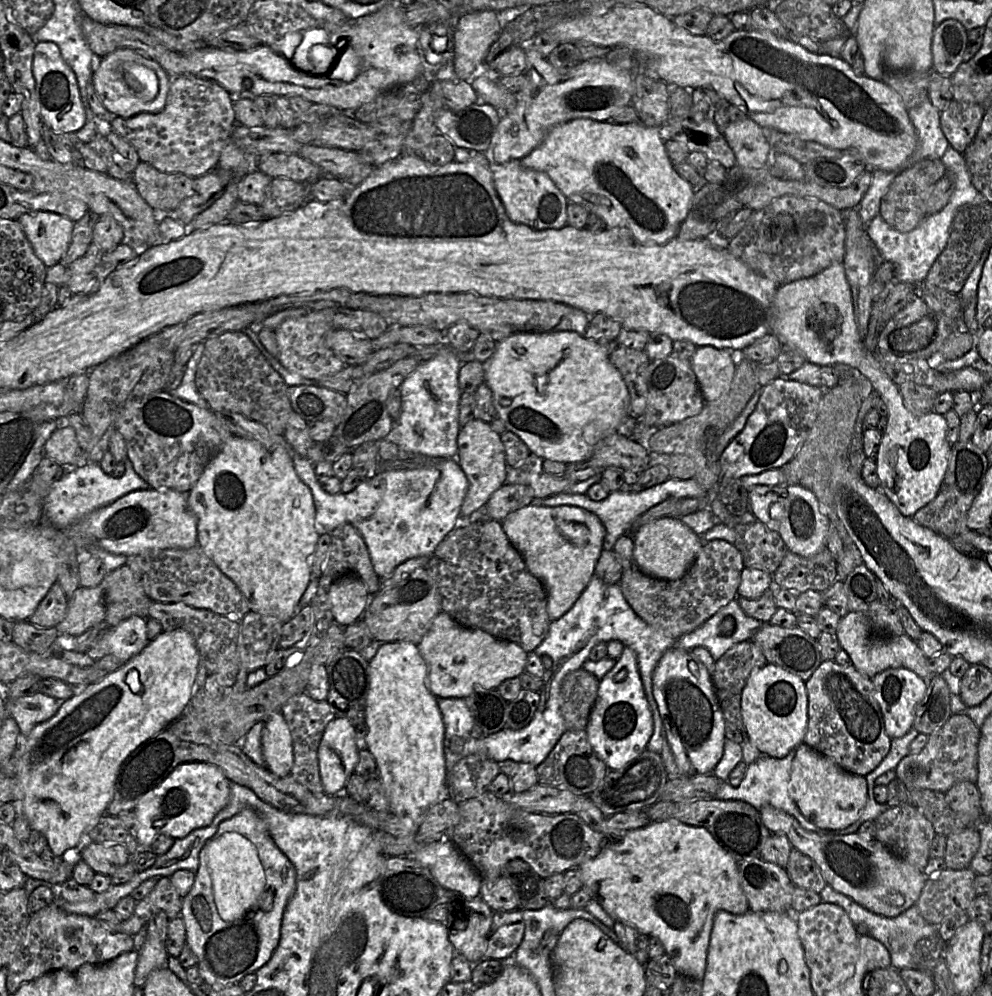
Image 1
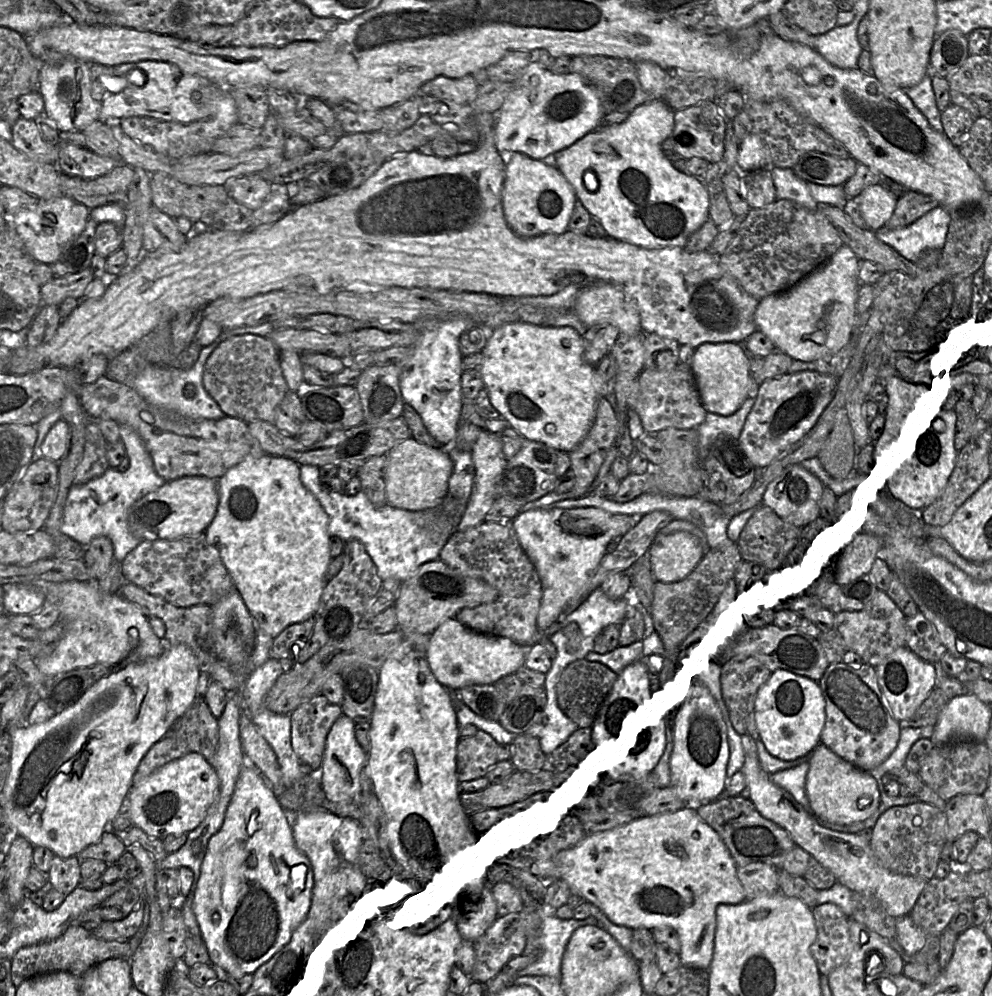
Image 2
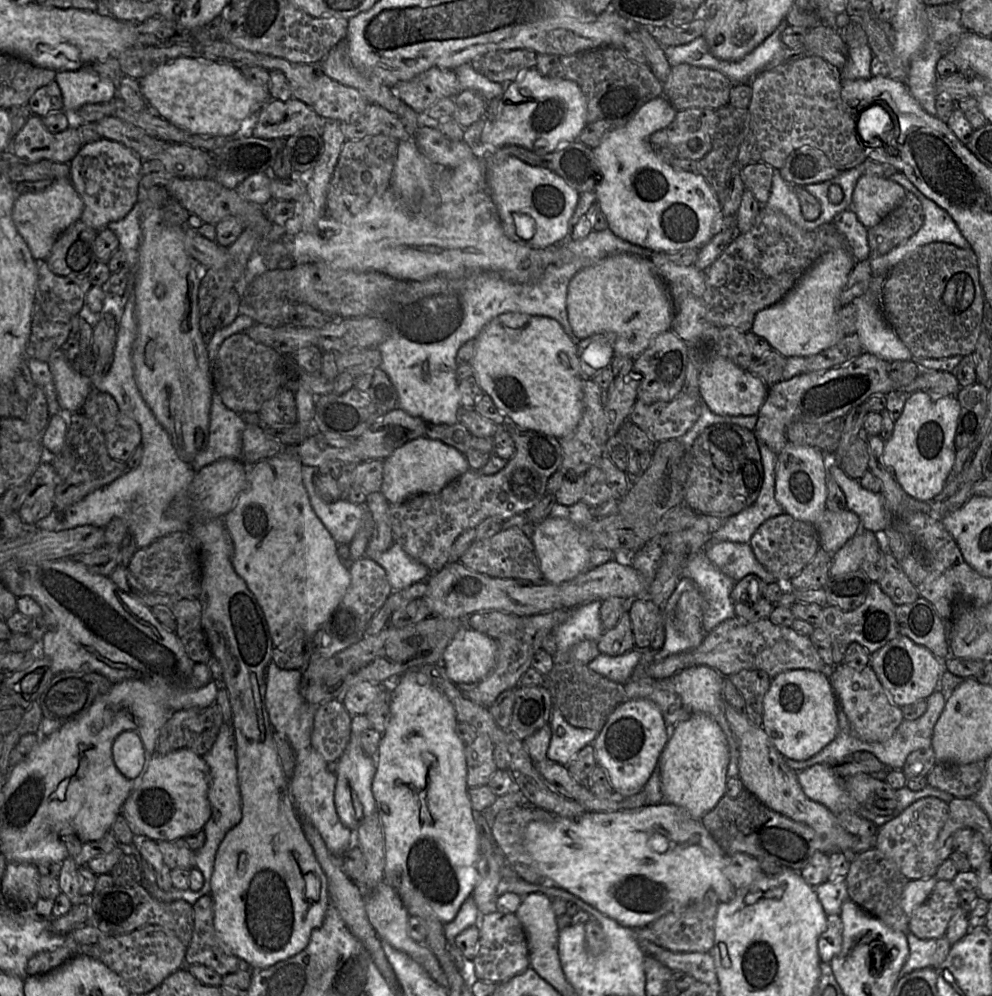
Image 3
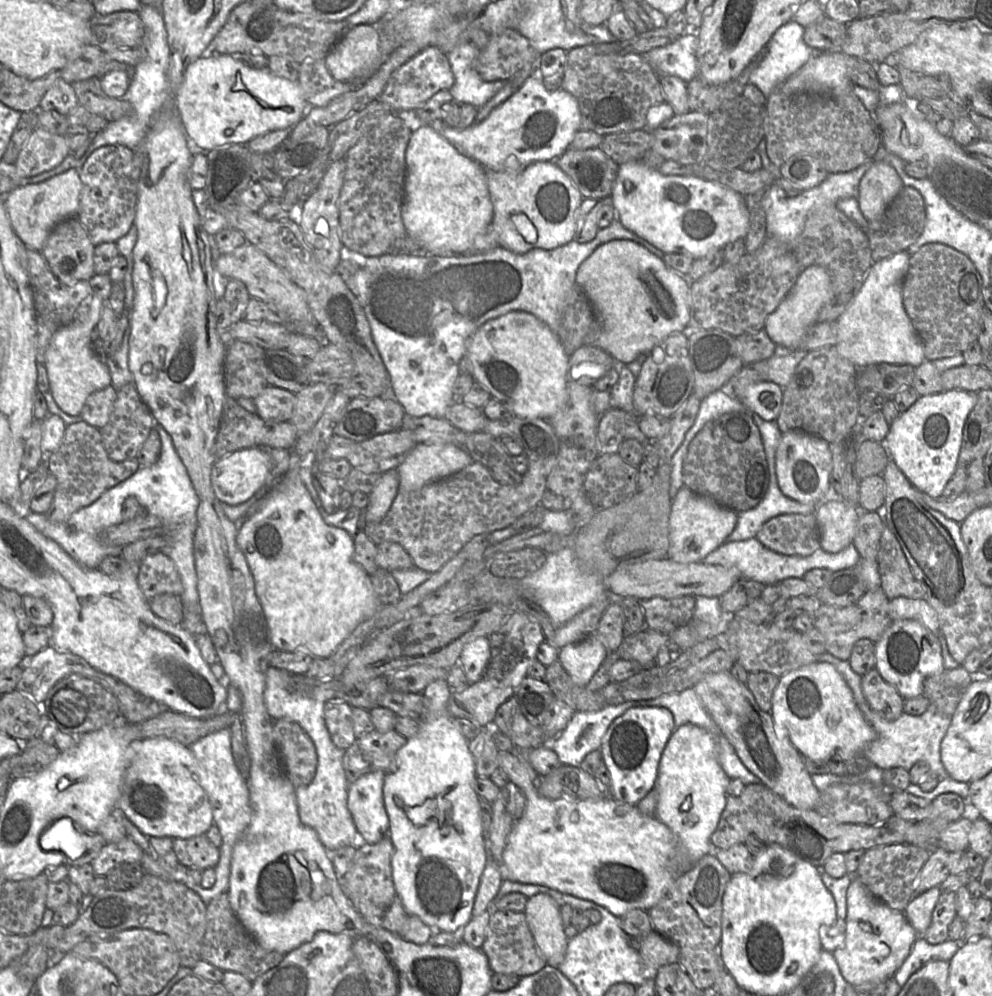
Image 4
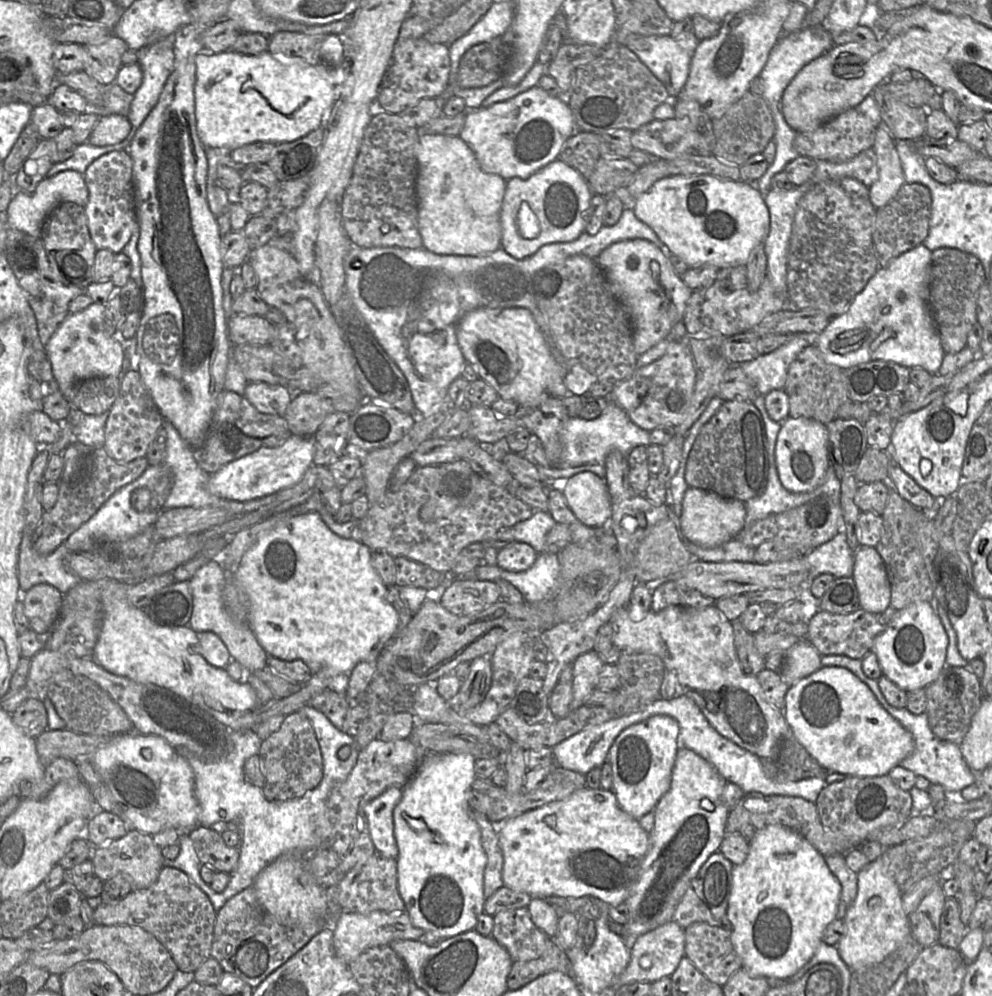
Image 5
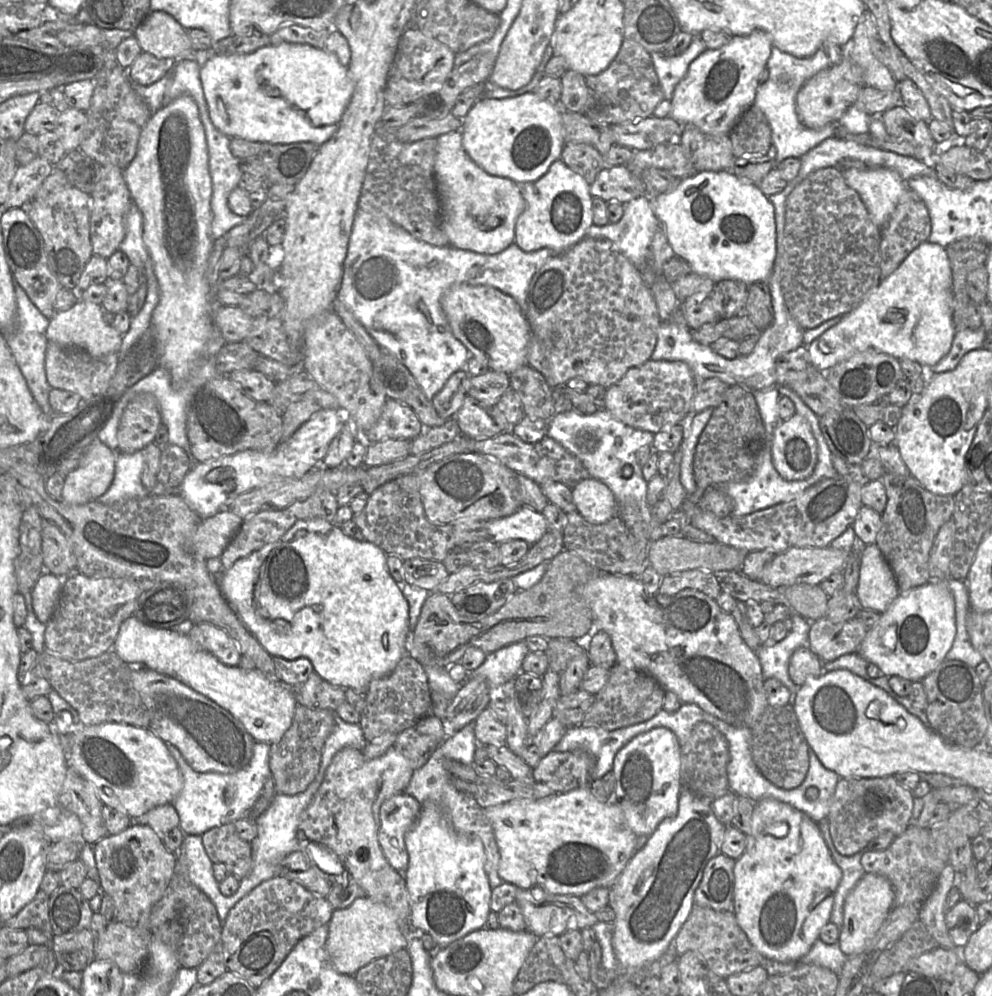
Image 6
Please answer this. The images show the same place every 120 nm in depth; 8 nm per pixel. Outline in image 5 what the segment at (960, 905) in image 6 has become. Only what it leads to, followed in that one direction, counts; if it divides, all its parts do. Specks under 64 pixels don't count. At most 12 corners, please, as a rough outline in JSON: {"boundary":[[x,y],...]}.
{"boundary":[[946,898],[938,943],[957,949],[968,931],[956,898]]}

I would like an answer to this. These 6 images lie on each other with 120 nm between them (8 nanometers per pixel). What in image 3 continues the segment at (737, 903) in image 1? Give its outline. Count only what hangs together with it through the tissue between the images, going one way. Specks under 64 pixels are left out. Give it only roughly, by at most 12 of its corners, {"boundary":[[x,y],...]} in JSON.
{"boundary":[[670,803],[528,823],[545,881],[638,929],[736,892]]}

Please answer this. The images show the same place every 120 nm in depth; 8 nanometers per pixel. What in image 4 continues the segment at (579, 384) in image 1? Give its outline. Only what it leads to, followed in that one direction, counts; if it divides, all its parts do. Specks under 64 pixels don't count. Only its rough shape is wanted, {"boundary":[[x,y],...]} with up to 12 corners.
{"boundary":[[532,313],[469,339],[475,381],[515,416],[567,401],[570,355]]}

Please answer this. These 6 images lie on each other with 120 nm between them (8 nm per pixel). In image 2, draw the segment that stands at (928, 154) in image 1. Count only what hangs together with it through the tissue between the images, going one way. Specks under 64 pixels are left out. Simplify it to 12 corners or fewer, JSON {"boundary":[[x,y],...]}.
{"boundary":[[932,73],[905,90],[936,131],[943,132],[942,112],[932,87]]}

